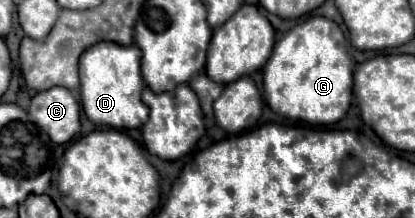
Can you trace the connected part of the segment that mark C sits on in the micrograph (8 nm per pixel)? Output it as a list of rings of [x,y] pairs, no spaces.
[[[51,87],[37,93],[29,105],[29,117],[57,145],[67,143],[81,129],[79,103],[65,87]]]

